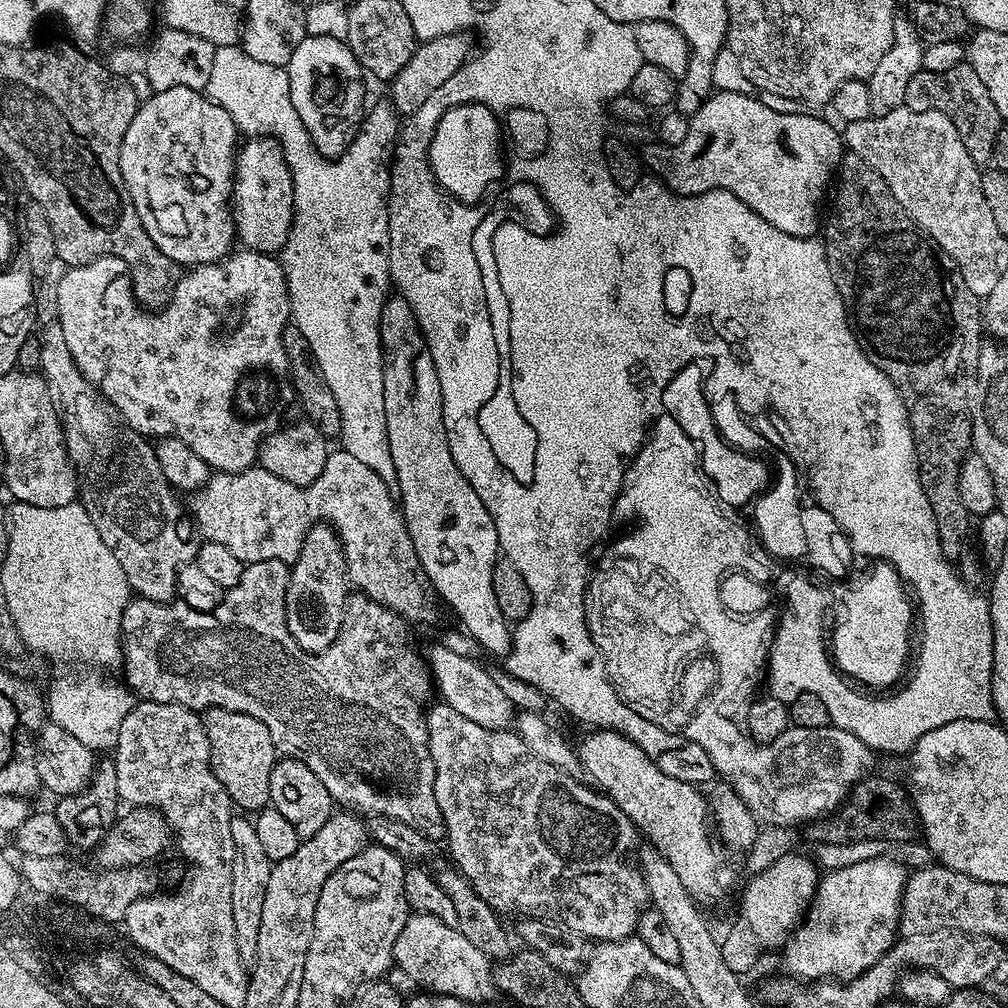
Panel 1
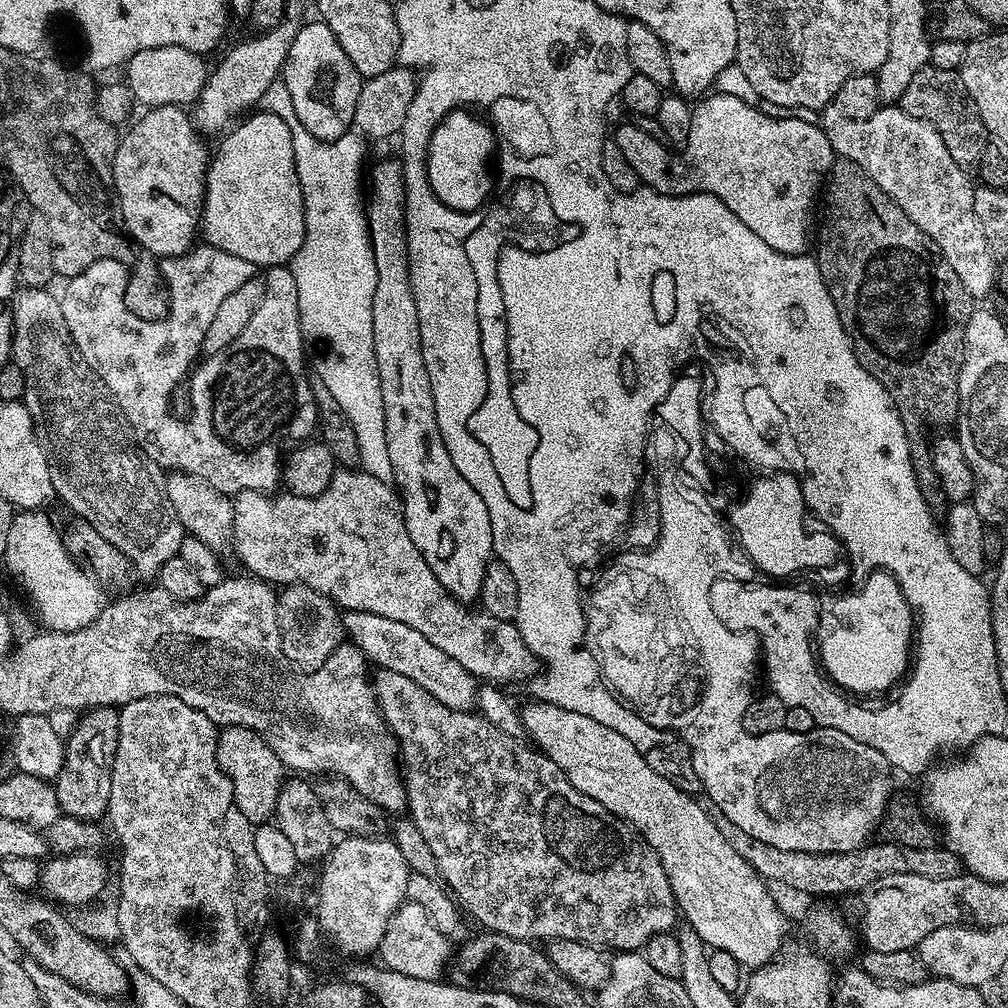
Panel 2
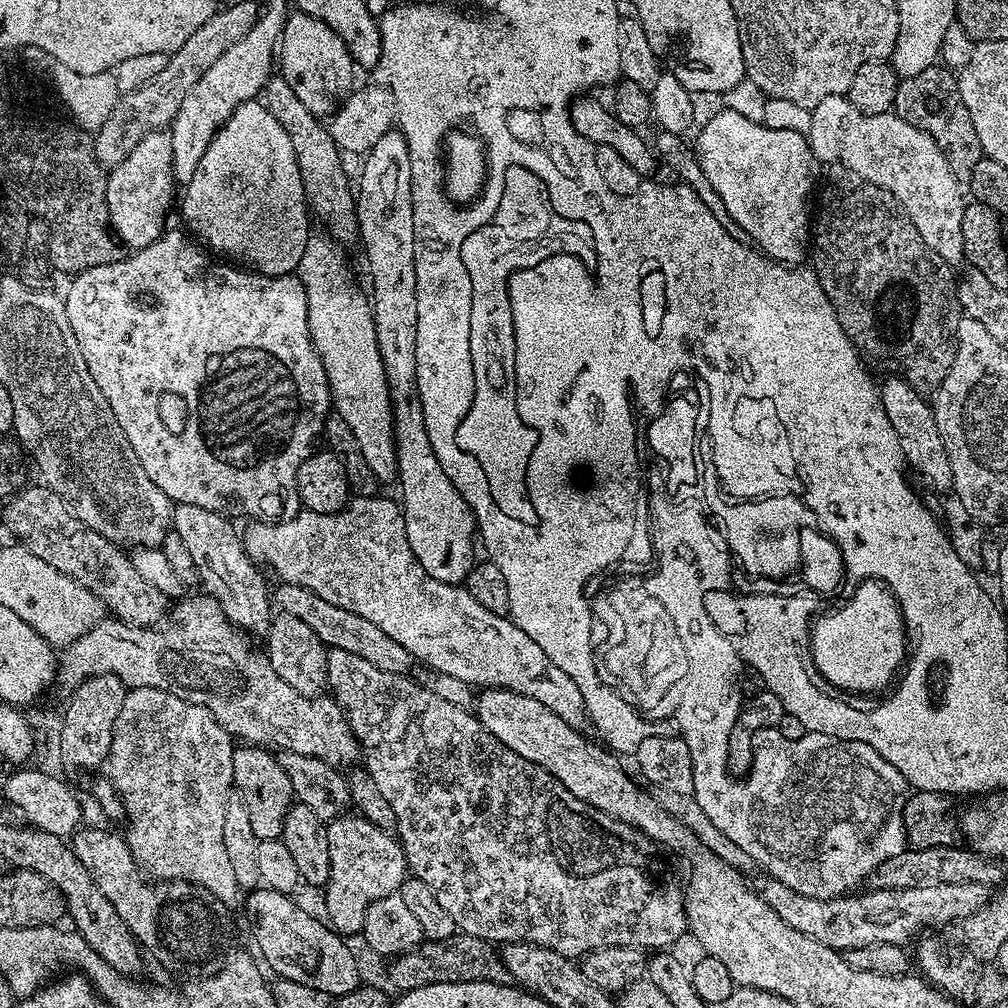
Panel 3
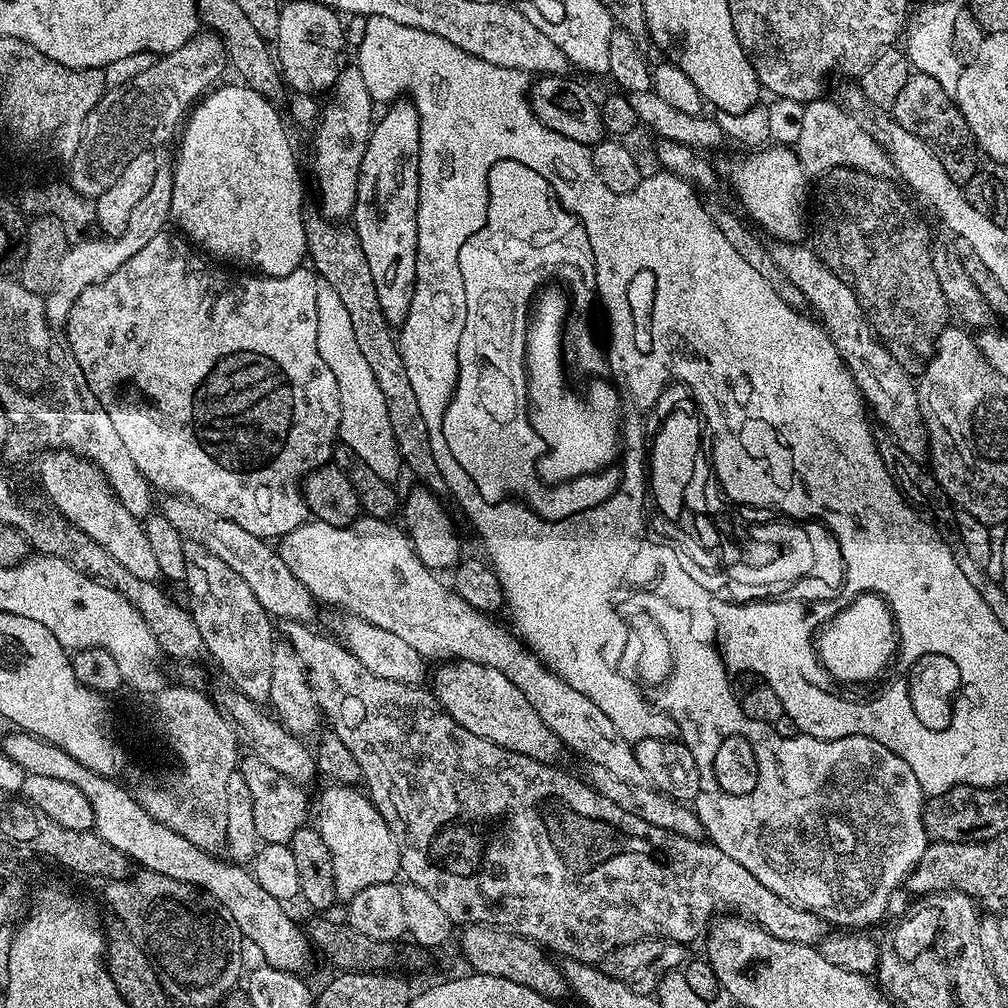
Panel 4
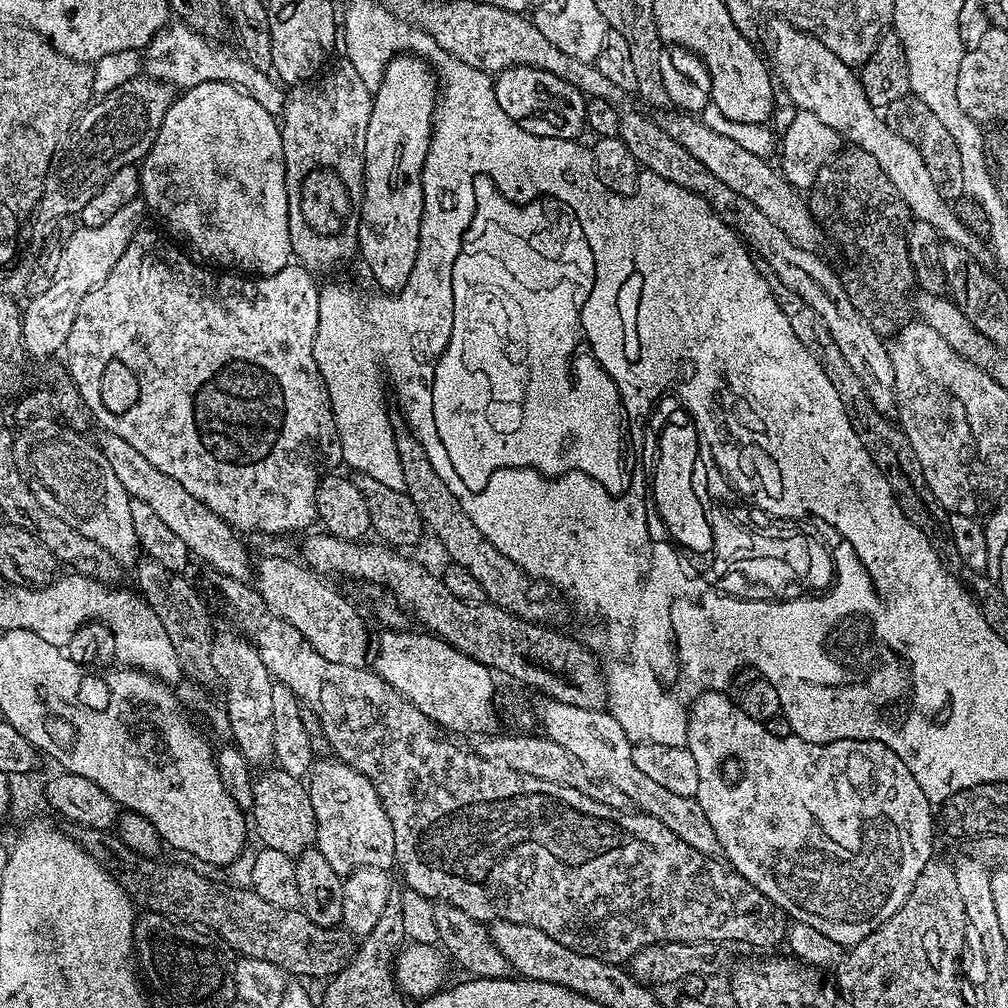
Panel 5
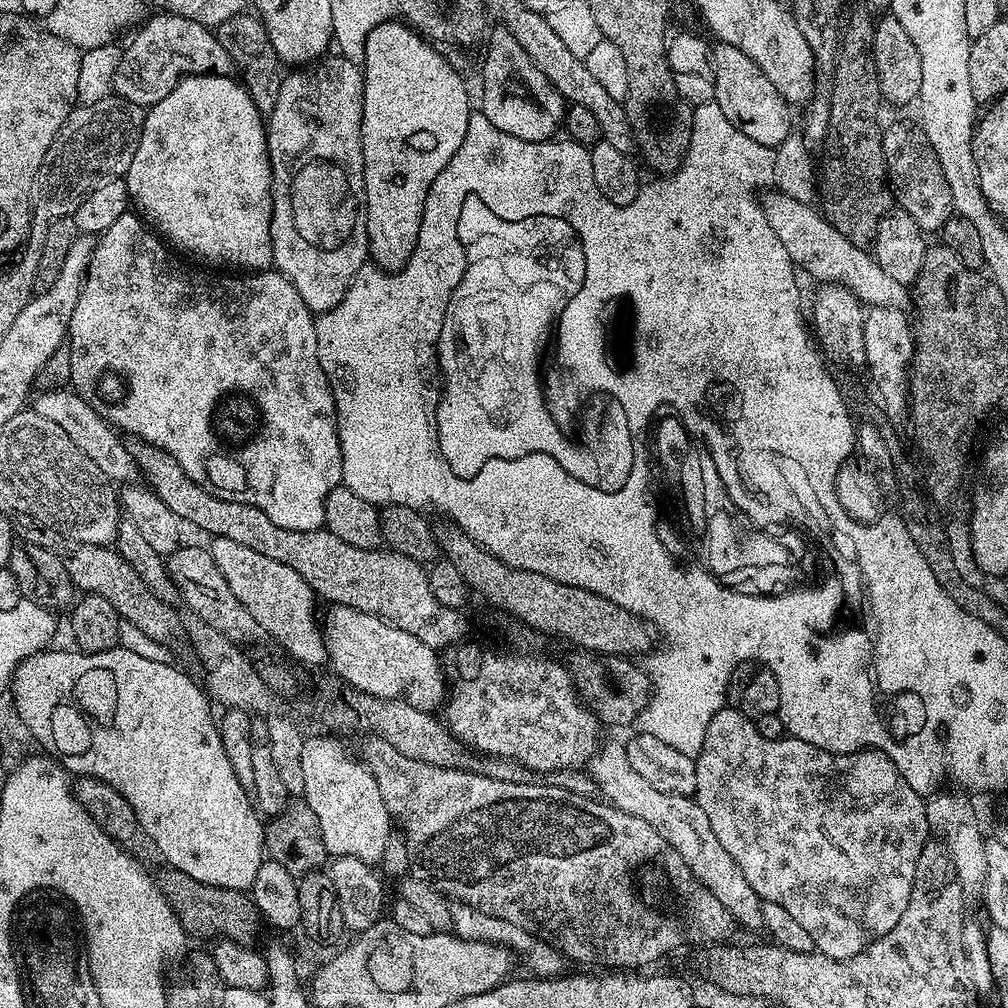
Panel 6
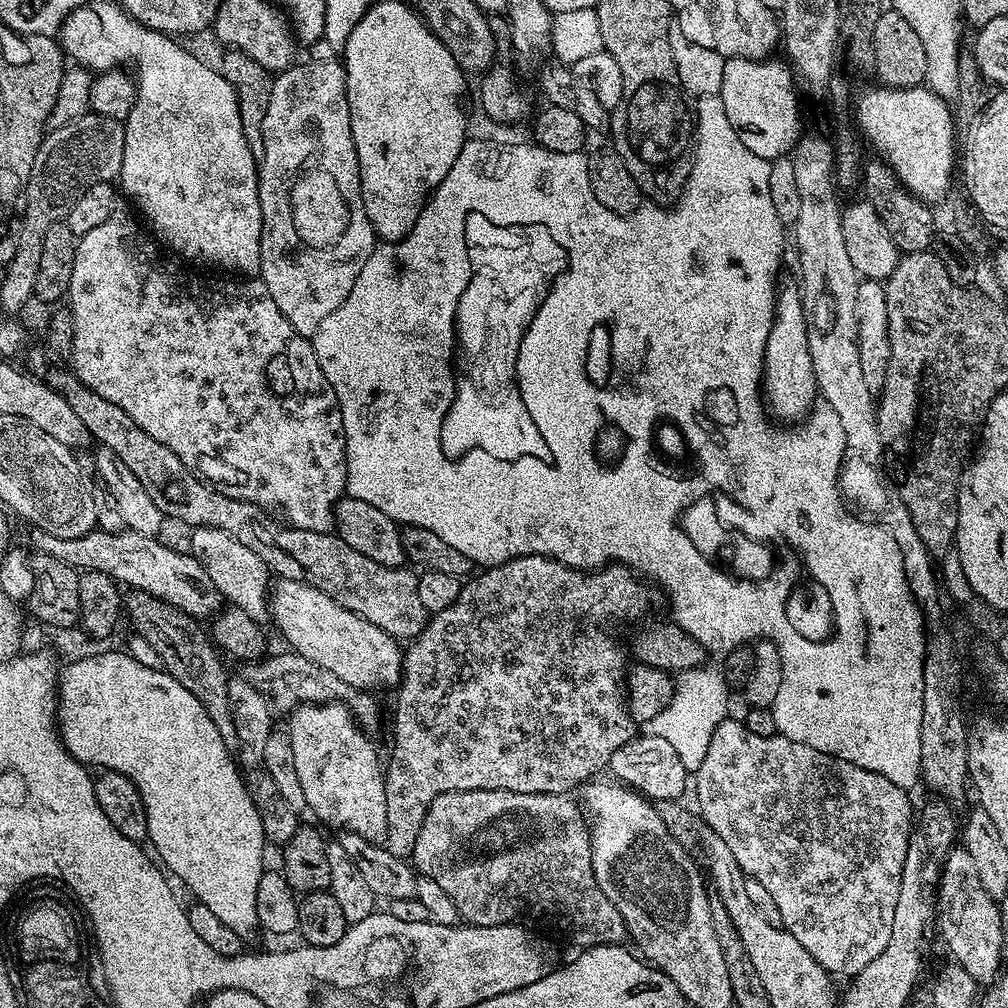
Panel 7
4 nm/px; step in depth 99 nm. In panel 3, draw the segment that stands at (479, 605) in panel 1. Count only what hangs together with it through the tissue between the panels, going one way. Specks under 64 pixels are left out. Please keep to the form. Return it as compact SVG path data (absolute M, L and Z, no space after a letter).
M391 130L383 134L382 138L375 142L363 157L364 169L360 172L360 192L355 193L354 199L356 202L356 223L358 225L358 240L368 251L368 272L372 275L372 292L370 288L370 303L372 305L372 317L374 318L374 326L376 327L377 346L381 354L381 362L385 368L385 378L389 388L389 398L392 400L392 416L393 430L395 432L396 454L397 454L397 470L398 470L398 485L400 484L400 492L404 495L402 499L402 511L404 513L404 525L406 526L406 538L410 542L410 550L414 550L414 554L418 558L418 562L426 570L428 576L438 578L447 584L460 584L467 581L472 565L477 563L476 548L472 545L472 539L475 541L478 536L476 527L476 515L472 512L472 507L464 501L464 495L454 486L454 482L444 472L436 451L432 448L432 443L428 437L428 431L424 425L424 410L420 405L420 394L416 389L416 327L418 326L418 294L416 293L416 259L414 258L414 210L412 209L412 179L410 178L410 155L407 149L406 138L404 133L399 130Z

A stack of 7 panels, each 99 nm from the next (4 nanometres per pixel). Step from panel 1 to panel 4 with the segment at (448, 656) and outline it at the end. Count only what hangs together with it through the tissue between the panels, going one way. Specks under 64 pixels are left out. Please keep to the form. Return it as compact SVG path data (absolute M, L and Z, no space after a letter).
M168 494L163 499L158 504L159 515L164 516L166 522L170 522L170 526L174 526L174 530L178 530L181 536L198 542L210 554L222 558L222 562L226 562L226 566L230 566L230 570L234 570L234 574L238 574L238 578L242 578L242 582L246 582L246 586L254 590L254 596L258 598L258 602L262 602L269 616L281 621L311 621L310 618L318 607L317 601L310 590L306 590L306 586L302 586L302 582L298 582L298 578L290 574L279 551L273 545L271 548L268 545L271 543L265 537L250 534L250 530L242 530L238 522L230 522L214 515L210 510L202 510L202 506L184 496Z

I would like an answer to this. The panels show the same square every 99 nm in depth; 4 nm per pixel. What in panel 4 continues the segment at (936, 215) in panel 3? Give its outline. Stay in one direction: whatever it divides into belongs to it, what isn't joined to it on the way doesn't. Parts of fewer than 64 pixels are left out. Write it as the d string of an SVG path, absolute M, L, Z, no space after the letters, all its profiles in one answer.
M817 98L804 104L805 114L802 117L802 130L794 145L794 151L807 175L819 178L834 168L857 168L871 176L893 175L892 160L884 147L878 143L875 135L868 132L855 120L853 113L847 107L834 104L825 98Z

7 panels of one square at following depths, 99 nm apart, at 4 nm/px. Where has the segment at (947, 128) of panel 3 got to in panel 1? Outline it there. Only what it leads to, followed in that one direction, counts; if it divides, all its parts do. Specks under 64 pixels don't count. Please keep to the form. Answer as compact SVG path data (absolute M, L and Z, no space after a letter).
M965 62L954 66L954 70L945 72L921 71L910 78L906 85L906 98L903 107L921 112L922 110L938 110L954 122L958 134L962 138L962 146L966 146L966 154L978 166L988 166L993 163L992 151L995 149L996 133L1002 128L998 114L986 86L982 86L982 78Z

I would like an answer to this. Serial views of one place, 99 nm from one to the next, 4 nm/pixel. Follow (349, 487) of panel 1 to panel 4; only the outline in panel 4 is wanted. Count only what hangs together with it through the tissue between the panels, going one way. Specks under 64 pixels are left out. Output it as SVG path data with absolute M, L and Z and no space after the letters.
M367 514L350 526L330 526L312 518L290 530L290 534L279 537L278 551L290 574L317 601L333 604L341 608L341 613L382 626L382 630L401 637L429 661L465 660L502 670L526 694L538 718L547 720L565 749L573 748L578 755L585 756L588 764L602 766L614 778L622 778L622 782L648 784L642 766L638 766L633 741L622 738L614 722L586 694L574 690L574 686L556 675L511 631L499 628L485 613L474 610L470 602L462 602L445 581L443 584L436 580L437 573L420 561L407 531L399 523Z

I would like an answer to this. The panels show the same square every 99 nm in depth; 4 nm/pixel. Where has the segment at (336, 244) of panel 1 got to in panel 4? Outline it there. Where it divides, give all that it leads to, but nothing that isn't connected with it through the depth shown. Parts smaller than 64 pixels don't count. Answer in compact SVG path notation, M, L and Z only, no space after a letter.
M321 283L318 290L318 350L322 360L330 367L338 381L339 439L346 446L350 446L350 450L354 450L354 454L358 454L358 458L366 462L366 466L370 466L374 474L378 474L378 478L395 483L400 472L403 473L404 467L390 427L385 398L378 389L373 370L354 341L354 326L351 325L346 306L326 283Z

